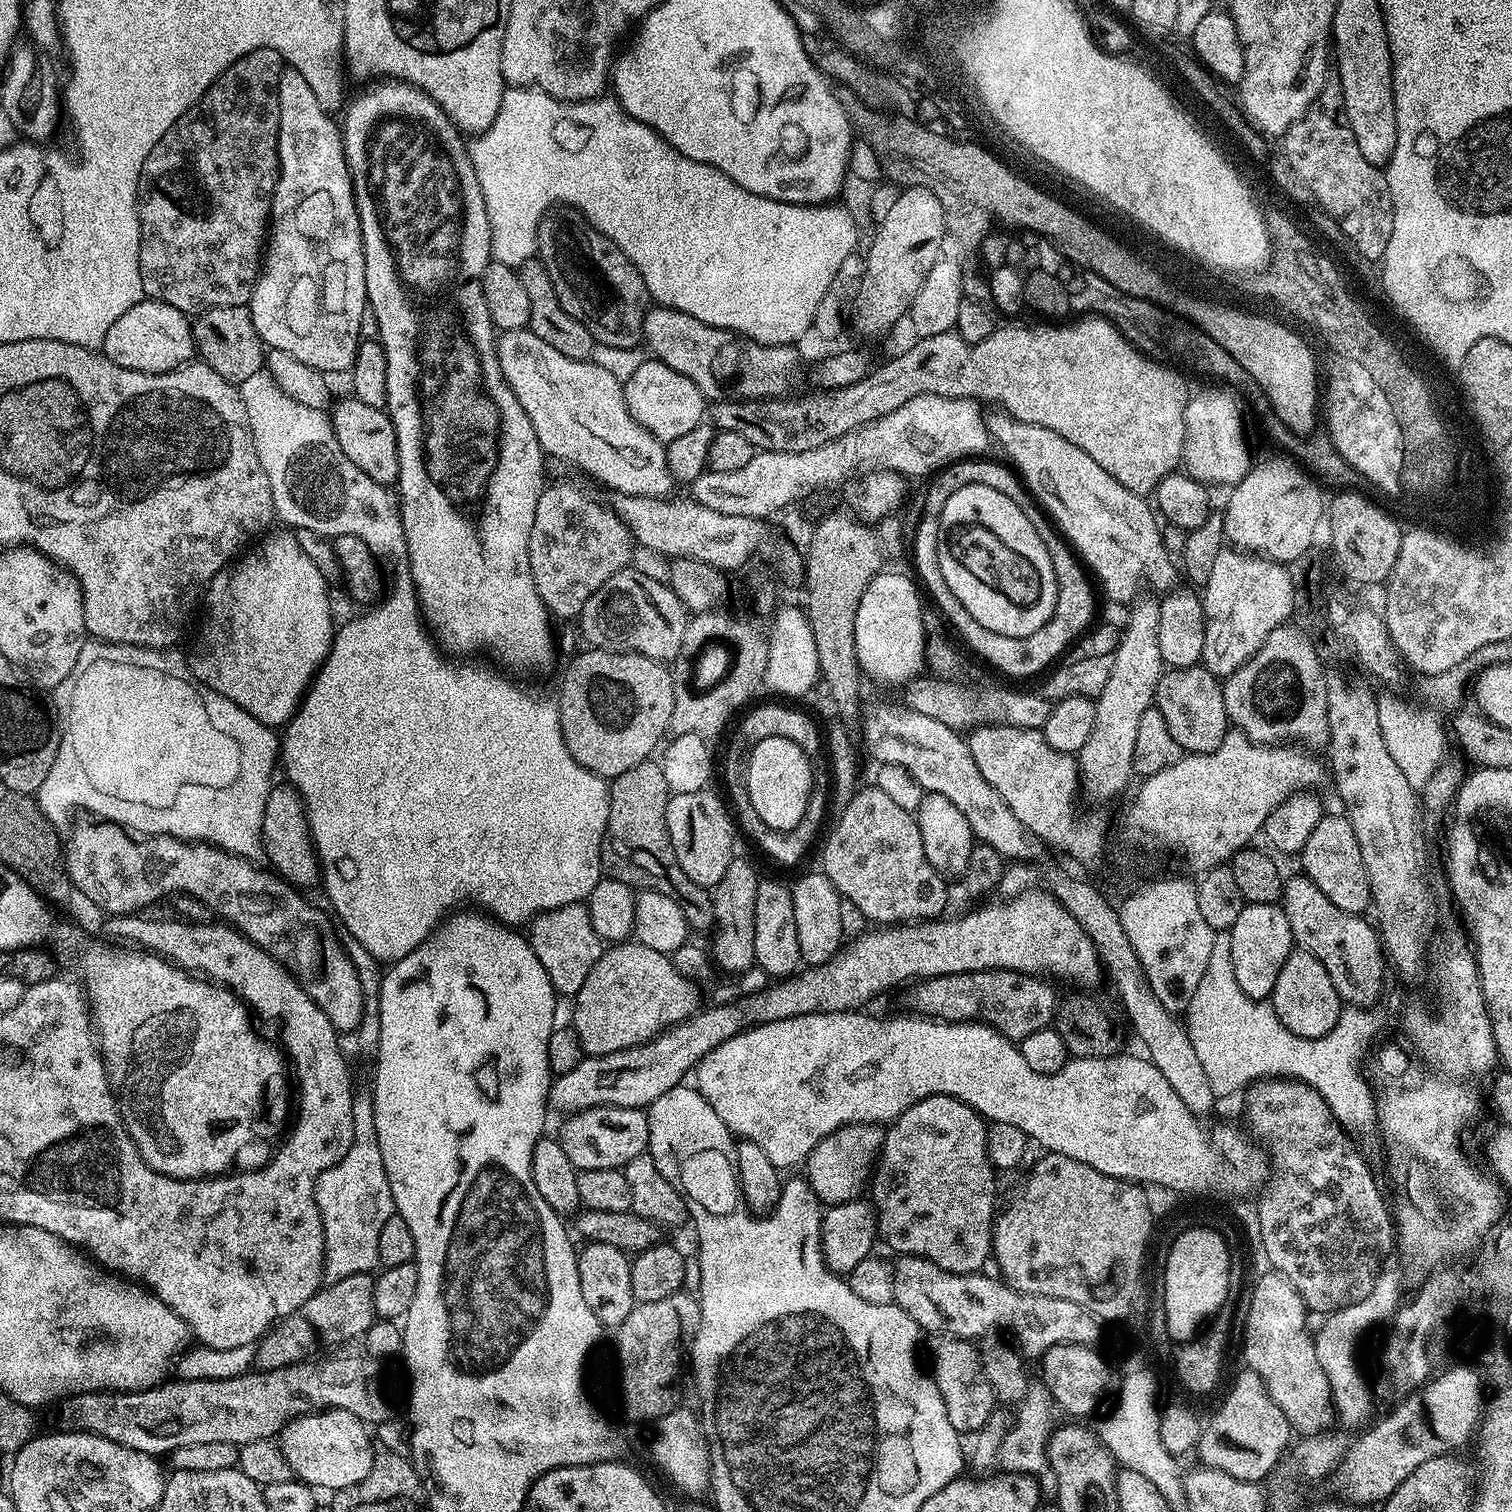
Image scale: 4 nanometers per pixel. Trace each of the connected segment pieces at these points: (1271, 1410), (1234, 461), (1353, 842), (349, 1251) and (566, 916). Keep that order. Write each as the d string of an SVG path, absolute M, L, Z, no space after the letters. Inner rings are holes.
M1243 1371L1237 1374L1224 1405L1213 1414L1212 1421L1207 1421L1200 1437L1198 1453L1207 1467L1226 1470L1226 1474L1234 1478L1260 1484L1267 1481L1281 1457L1288 1452L1294 1429L1278 1402L1274 1402L1266 1390L1258 1373Z
M1204 388L1197 396L1195 393L1189 399L1184 415L1182 464L1187 475L1208 486L1235 486L1253 463L1254 456L1248 453L1248 440L1244 437L1244 416L1240 413L1239 402L1220 388Z
M1321 816L1318 826L1314 826L1314 834L1306 838L1306 846L1299 852L1298 860L1304 867L1301 868L1303 875L1309 876L1314 886L1318 886L1318 890L1322 890L1322 894L1338 906L1338 910L1358 916L1372 908L1372 891L1366 866L1362 862L1362 850L1358 850L1358 838L1354 838L1354 830L1347 816Z
M357 1091L352 1098L352 1117L354 1118L354 1142L350 1146L350 1150L346 1150L346 1158L342 1158L342 1162L338 1162L330 1170L322 1170L322 1174L318 1174L316 1185L314 1186L314 1194L316 1195L316 1205L320 1207L320 1217L322 1218L322 1226L324 1227L324 1280L333 1282L350 1278L355 1272L373 1271L372 1267L378 1264L378 1238L382 1235L382 1226L386 1226L386 1222L394 1215L396 1203L390 1194L390 1182L386 1178L386 1166L382 1166L382 1150L378 1150L378 1134L374 1130L374 1118L372 1117L372 1094L371 1091Z
M587 903L567 904L541 912L531 921L531 928L532 949L538 954L538 962L542 962L546 974L550 974L550 982L557 993L561 997L575 997L576 992L582 990L582 982L586 982L590 970L594 970L602 951L602 941L591 925Z

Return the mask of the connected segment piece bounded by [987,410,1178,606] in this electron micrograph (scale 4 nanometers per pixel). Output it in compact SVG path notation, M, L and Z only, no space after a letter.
M996 410L993 416L991 413L987 422L989 437L1000 443L1035 503L1049 512L1051 523L1075 549L1098 584L1100 579L1105 594L1114 603L1131 605L1141 595L1144 580L1159 594L1177 587L1177 565L1176 568L1172 565L1173 557L1164 548L1161 525L1156 525L1157 513L1141 493L1126 490L1086 450L1074 446L1074 442L1066 442L1054 430L1015 420L1003 410Z

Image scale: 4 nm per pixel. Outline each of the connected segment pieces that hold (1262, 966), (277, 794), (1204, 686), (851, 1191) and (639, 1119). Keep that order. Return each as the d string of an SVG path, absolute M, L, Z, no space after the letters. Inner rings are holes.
M1245 903L1242 914L1238 914L1238 922L1230 929L1226 946L1232 955L1234 978L1238 978L1238 986L1242 986L1242 994L1252 1000L1267 1001L1274 990L1274 982L1278 980L1278 970L1282 970L1282 962L1292 953L1294 941L1290 922L1286 918L1283 907L1274 904Z
M291 786L273 787L266 798L266 814L262 814L262 834L260 842L264 845L263 859L273 864L271 867L289 885L305 890L321 879L320 862L312 847L312 835L308 833L308 819L304 813L304 802L296 789Z
M1168 668L1156 687L1154 706L1166 718L1174 742L1185 753L1218 750L1230 730L1226 714L1224 685L1209 668Z
M879 1125L840 1128L838 1132L820 1140L806 1161L806 1179L821 1203L831 1206L857 1199L871 1177L883 1143L884 1132Z
M597 1106L579 1114L572 1114L560 1128L558 1139L566 1158L579 1171L623 1169L630 1158L645 1155L648 1147L648 1114L639 1108Z

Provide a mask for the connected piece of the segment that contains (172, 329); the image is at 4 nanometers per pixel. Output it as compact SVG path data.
M145 298L130 306L130 310L126 310L110 330L106 330L102 354L126 370L158 374L183 368L197 355L197 351L189 317L166 302Z

